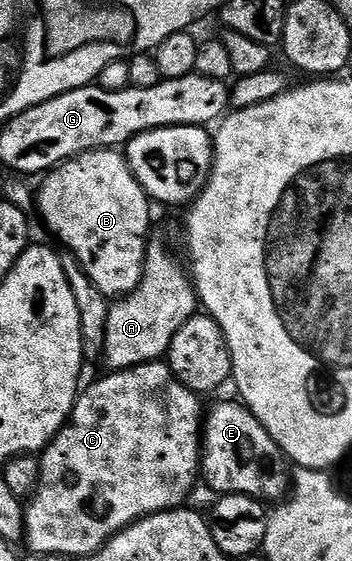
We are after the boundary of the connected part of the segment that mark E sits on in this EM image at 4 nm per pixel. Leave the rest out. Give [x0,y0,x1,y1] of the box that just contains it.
[201,401,289,503]

